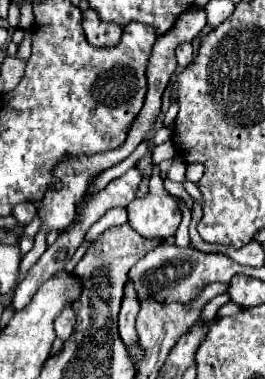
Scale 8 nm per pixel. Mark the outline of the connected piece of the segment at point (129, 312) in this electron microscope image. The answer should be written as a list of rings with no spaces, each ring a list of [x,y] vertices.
[[[128,282],[124,288],[124,300],[122,300],[122,310],[120,310],[120,320],[118,320],[120,338],[124,340],[126,346],[134,346],[138,342],[136,328],[134,328],[138,310],[140,310],[140,306],[136,302],[136,292],[132,288],[132,282]]]

